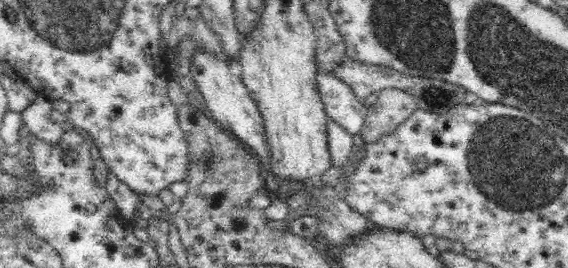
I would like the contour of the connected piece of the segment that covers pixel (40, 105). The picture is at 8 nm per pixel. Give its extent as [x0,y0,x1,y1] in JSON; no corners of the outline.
[22,94,67,142]

